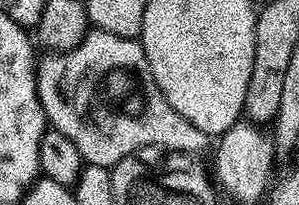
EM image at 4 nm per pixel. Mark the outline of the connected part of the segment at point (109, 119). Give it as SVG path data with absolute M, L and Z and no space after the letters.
M98 29L88 30L87 36L72 51L47 53L38 60L35 80L39 89L39 100L47 122L54 130L65 133L73 145L77 145L77 153L81 153L84 164L92 163L105 168L116 167L126 155L142 152L142 147L164 147L170 153L182 153L192 157L198 151L209 147L209 137L193 121L181 117L177 109L165 101L165 97L151 80L149 61L145 57L145 49L139 39L117 37L113 33L105 33Z

